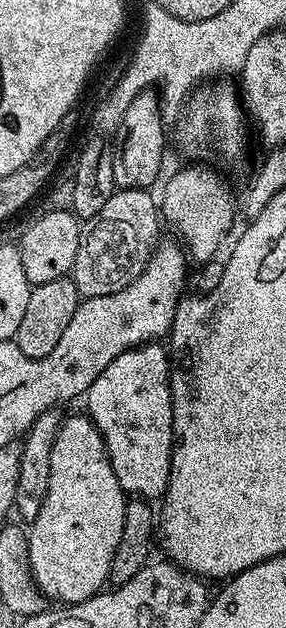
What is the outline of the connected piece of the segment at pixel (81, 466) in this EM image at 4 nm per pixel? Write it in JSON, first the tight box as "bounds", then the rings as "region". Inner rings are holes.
{"bounds":[28,416,128,606],"region":[[[67,416],[56,435],[56,443],[52,443],[48,495],[44,495],[44,507],[40,507],[40,515],[36,515],[28,529],[32,575],[44,596],[63,606],[75,605],[94,596],[109,582],[112,559],[116,555],[116,547],[120,547],[120,531],[124,531],[124,511],[128,500],[116,479],[116,471],[112,471],[100,431],[89,416],[81,416]]]}

